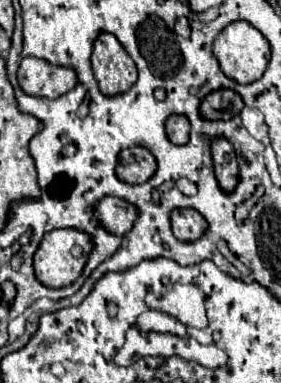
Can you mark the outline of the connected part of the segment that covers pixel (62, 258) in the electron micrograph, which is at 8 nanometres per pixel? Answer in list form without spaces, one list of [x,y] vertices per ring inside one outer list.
[[[53,229],[53,231],[49,231],[43,237],[43,241],[41,241],[41,245],[33,257],[33,267],[35,267],[37,279],[43,285],[53,287],[53,289],[57,289],[61,285],[63,287],[71,285],[81,275],[93,247],[95,247],[93,239],[85,231],[79,231],[79,229]]]

